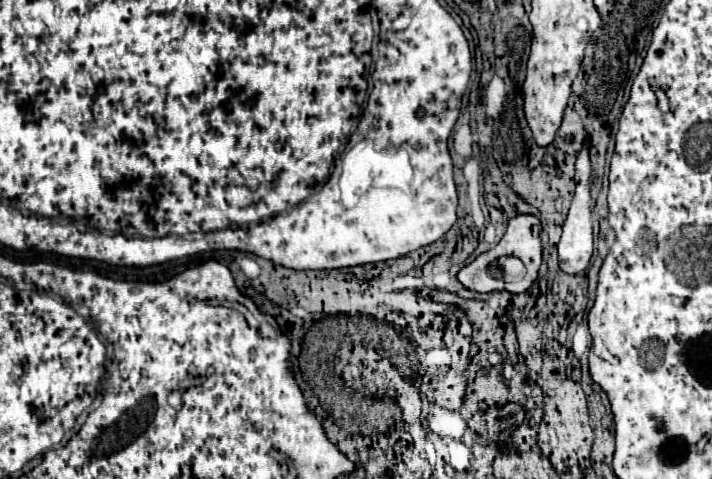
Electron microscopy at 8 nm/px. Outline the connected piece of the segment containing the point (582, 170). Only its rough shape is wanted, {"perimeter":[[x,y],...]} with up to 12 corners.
{"perimeter":[[588,139],[576,159],[576,195],[562,239],[560,269],[582,273],[592,257]]}

